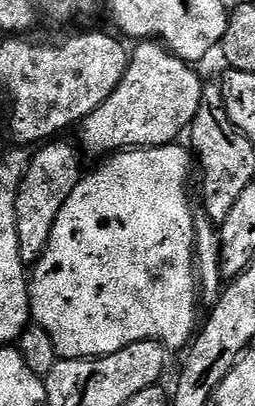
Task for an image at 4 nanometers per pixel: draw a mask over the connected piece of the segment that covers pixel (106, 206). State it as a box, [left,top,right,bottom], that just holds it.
[29,142,200,359]

